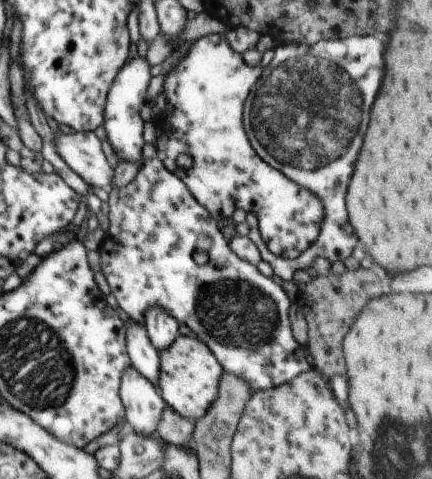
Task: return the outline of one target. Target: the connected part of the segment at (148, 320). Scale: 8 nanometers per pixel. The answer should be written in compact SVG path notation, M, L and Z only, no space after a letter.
M152 306L145 311L144 327L148 330L152 345L162 351L174 343L180 324L163 307Z

